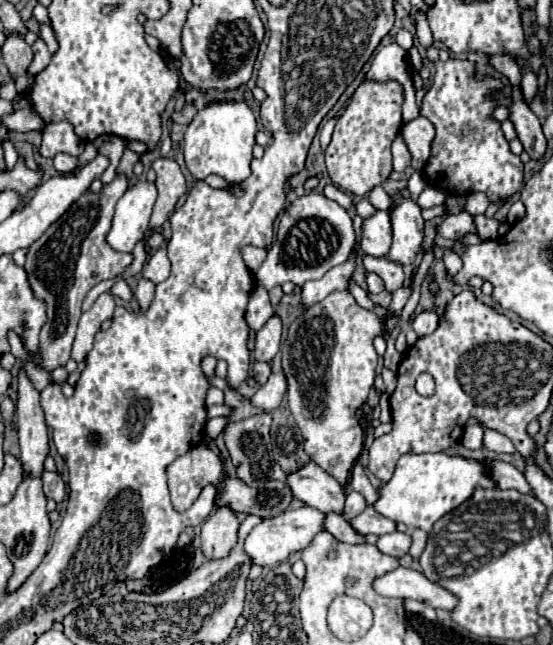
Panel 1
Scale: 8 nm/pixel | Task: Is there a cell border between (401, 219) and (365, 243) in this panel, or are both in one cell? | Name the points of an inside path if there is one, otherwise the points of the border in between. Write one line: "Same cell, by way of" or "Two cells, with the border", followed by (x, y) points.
Two cells, with the border (387, 257), (393, 240), (392, 225), (390, 222), (389, 211)

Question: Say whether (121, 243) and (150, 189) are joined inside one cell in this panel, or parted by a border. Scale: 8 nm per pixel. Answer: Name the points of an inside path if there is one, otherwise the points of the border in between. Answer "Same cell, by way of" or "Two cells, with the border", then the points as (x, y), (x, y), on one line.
Same cell, by way of (134, 216)

